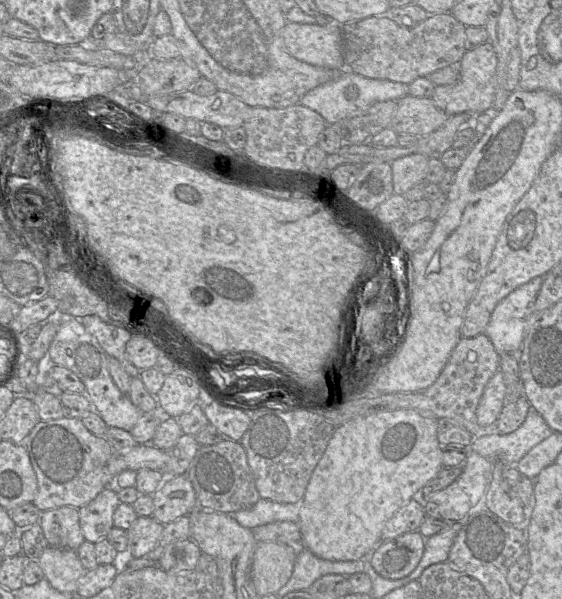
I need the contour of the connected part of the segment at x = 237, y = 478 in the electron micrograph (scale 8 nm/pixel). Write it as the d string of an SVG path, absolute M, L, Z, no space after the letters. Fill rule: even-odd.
M226 439L217 444L200 446L185 474L195 490L197 508L231 514L253 506L260 499L240 441Z

